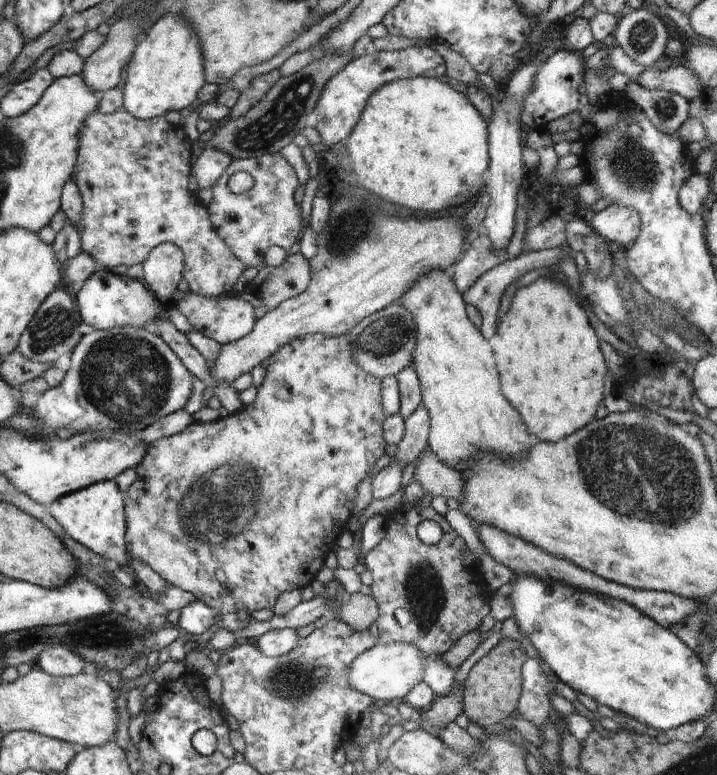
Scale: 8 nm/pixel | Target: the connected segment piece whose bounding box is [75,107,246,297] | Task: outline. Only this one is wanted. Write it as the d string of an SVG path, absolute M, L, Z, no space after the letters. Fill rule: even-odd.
M123 107L111 113L96 110L81 127L81 147L76 180L83 202L81 221L76 226L82 251L91 254L100 268L112 270L116 266L143 263L159 244L169 242L184 249L187 256L189 290L203 297L221 297L246 270L246 265L232 252L227 242L216 232L209 219L209 204L200 199L200 192L192 188L193 163L196 160L194 141L180 123L169 123L168 115L150 120L137 119Z

